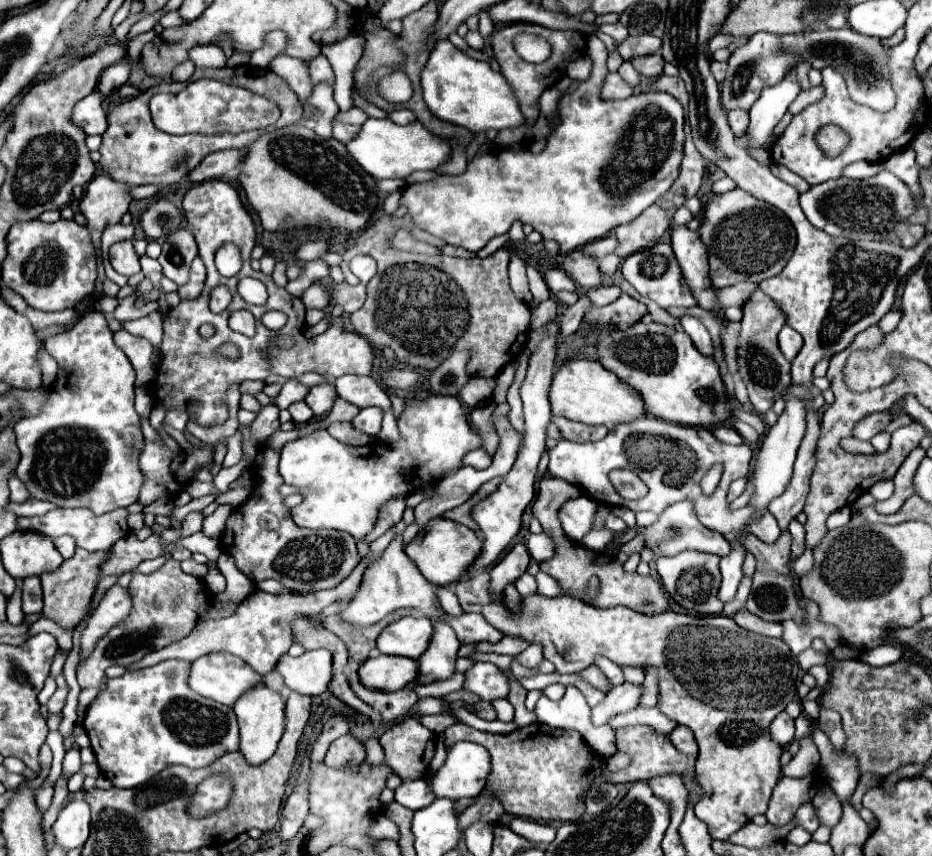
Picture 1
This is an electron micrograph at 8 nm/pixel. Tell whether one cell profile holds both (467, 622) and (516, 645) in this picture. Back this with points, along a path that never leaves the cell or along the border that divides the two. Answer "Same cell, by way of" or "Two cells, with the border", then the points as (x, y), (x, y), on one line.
Two cells, with the border (474, 645), (475, 642), (498, 643), (503, 638), (503, 635)

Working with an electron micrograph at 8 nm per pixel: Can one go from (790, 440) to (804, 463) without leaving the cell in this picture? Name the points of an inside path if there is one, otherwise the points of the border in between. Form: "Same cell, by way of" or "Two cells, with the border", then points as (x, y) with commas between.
Two cells, with the border (767, 509), (770, 501), (784, 492), (789, 480), (792, 478), (797, 452), (806, 434), (806, 409)

